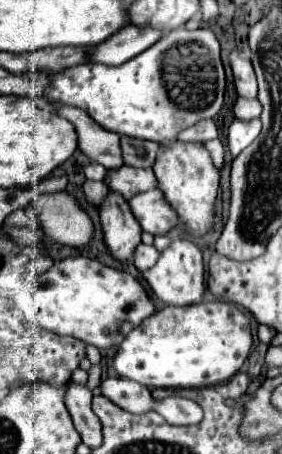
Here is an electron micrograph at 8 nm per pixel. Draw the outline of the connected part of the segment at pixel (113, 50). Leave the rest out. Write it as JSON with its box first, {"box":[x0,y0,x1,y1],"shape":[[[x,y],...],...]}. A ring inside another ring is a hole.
{"box":[87,25,163,65],"shape":[[[127,25],[123,27],[123,31],[119,31],[119,35],[111,35],[107,43],[99,43],[99,47],[87,49],[87,61],[103,65],[121,65],[139,55],[141,51],[149,49],[161,35],[163,31],[151,27],[139,29],[135,25]]]}

